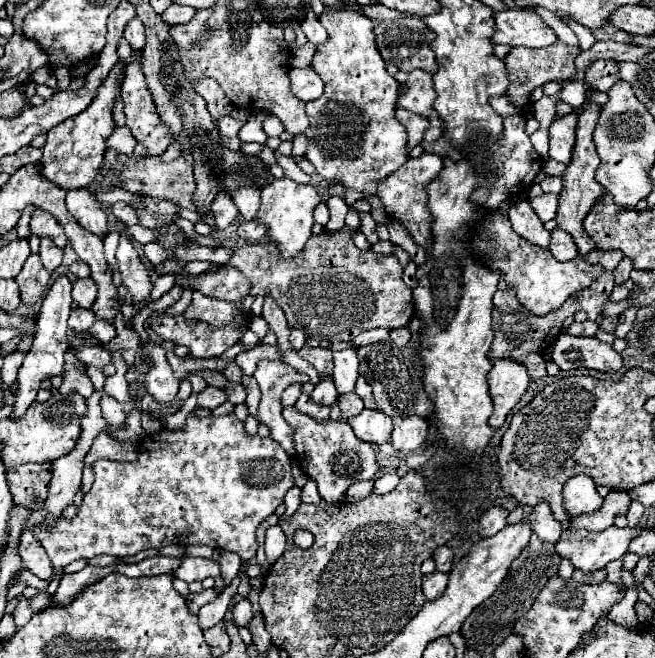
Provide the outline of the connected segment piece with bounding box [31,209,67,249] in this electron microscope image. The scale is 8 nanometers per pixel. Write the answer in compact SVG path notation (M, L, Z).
M35 209L31 215L31 235L39 235L39 237L47 235L61 249L65 249L67 245L65 231L61 231L61 223L57 223L57 219L53 219L53 215L43 209Z

